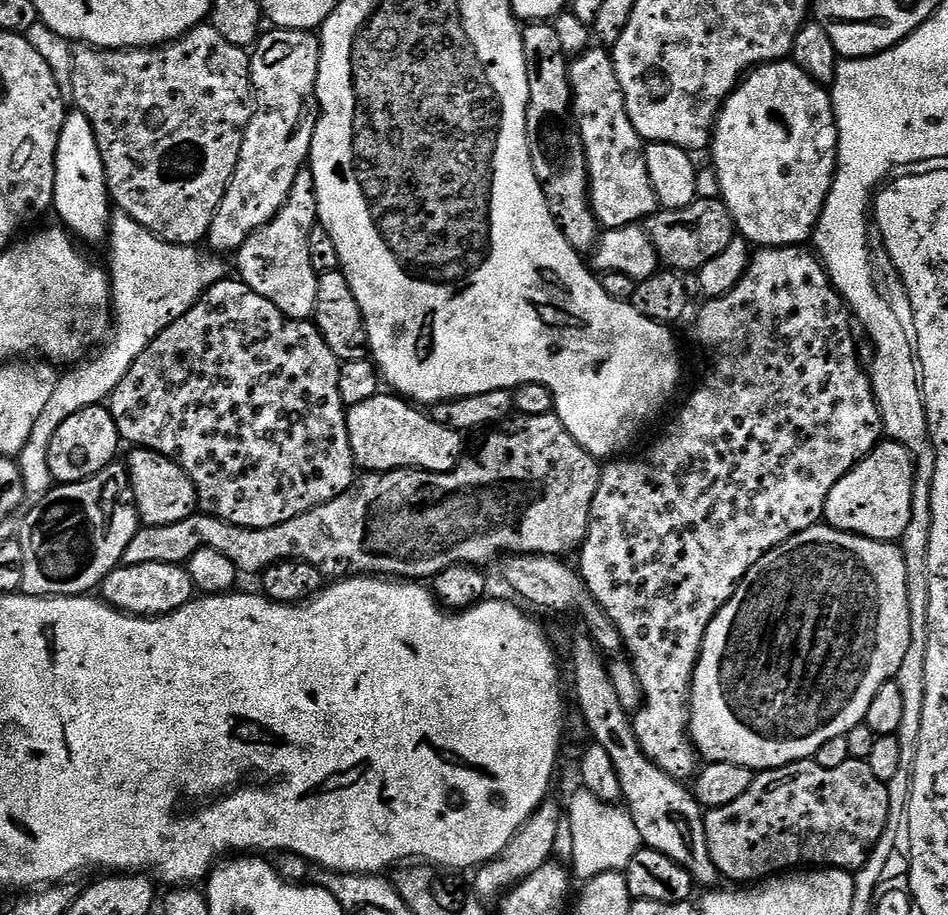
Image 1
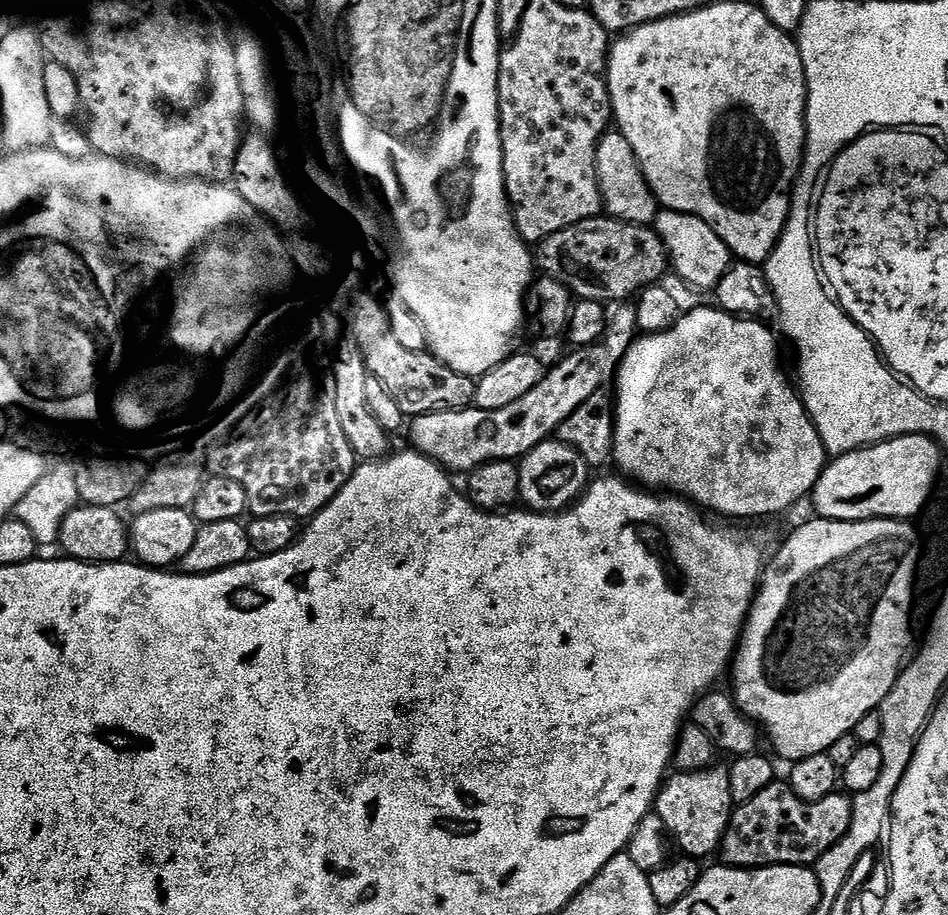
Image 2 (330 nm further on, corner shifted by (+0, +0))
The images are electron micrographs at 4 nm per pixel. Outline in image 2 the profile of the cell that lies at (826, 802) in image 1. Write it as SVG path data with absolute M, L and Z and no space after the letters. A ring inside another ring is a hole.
M773 782L750 802L733 811L719 855L734 868L767 868L770 864L815 865L850 831L852 800L833 794L821 800L803 800L787 783Z

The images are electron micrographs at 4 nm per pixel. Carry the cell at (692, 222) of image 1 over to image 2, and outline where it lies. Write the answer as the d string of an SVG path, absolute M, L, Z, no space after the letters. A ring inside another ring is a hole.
M601 214L578 222L566 230L558 230L558 234L550 234L535 249L535 259L545 277L555 277L557 281L570 282L576 276L576 271L584 272L584 276L592 284L575 286L574 292L581 300L598 300L601 302L624 302L635 297L653 284L663 281L664 271L670 268L668 250L655 227L646 224L628 224L624 220L613 220L607 214Z

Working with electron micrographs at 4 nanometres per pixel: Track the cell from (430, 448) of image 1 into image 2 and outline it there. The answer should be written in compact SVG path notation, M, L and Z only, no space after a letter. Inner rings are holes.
M612 302L607 305L608 328L604 332L604 337L596 341L589 348L577 348L569 351L569 356L565 360L560 360L556 365L549 367L545 371L542 382L530 390L530 394L522 394L518 402L510 402L510 406L502 406L502 410L482 410L475 406L463 408L461 412L431 412L425 416L417 416L407 425L406 433L412 439L411 447L422 455L435 460L441 468L449 473L467 474L473 472L478 466L486 462L495 460L515 460L519 461L534 446L541 444L543 440L549 439L590 394L601 391L604 384L613 379L616 370L620 366L620 359L626 354L626 350L632 347L632 341L637 339L638 329L636 326L636 310L628 302Z

